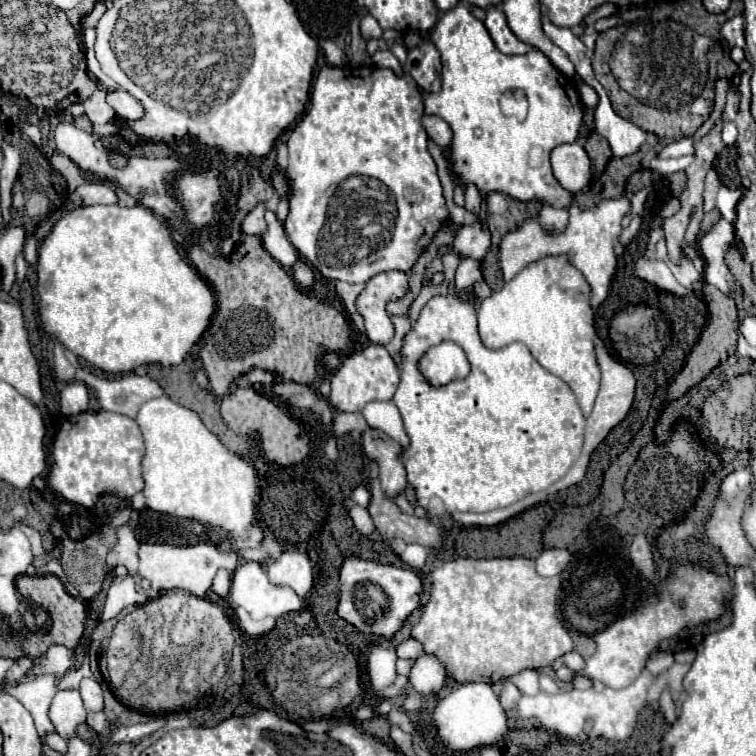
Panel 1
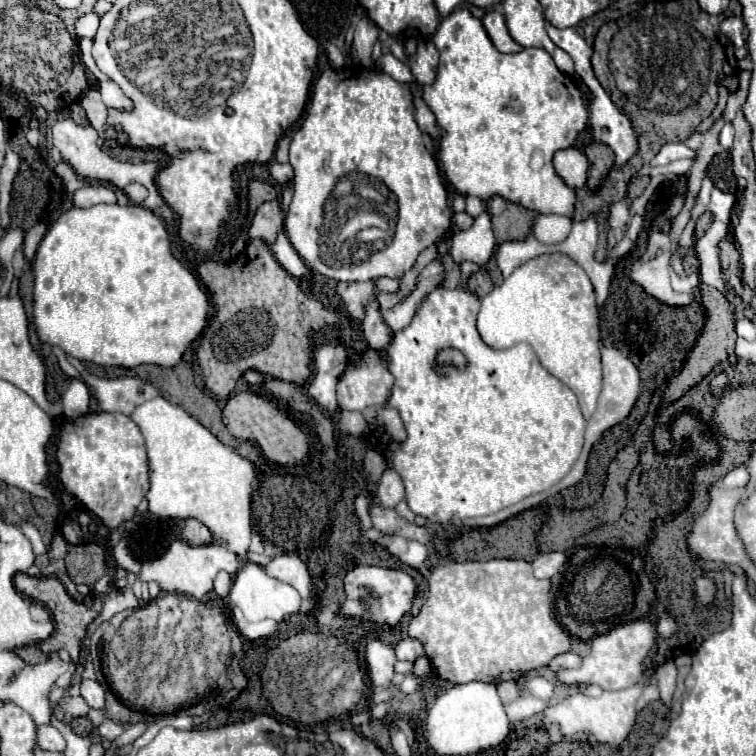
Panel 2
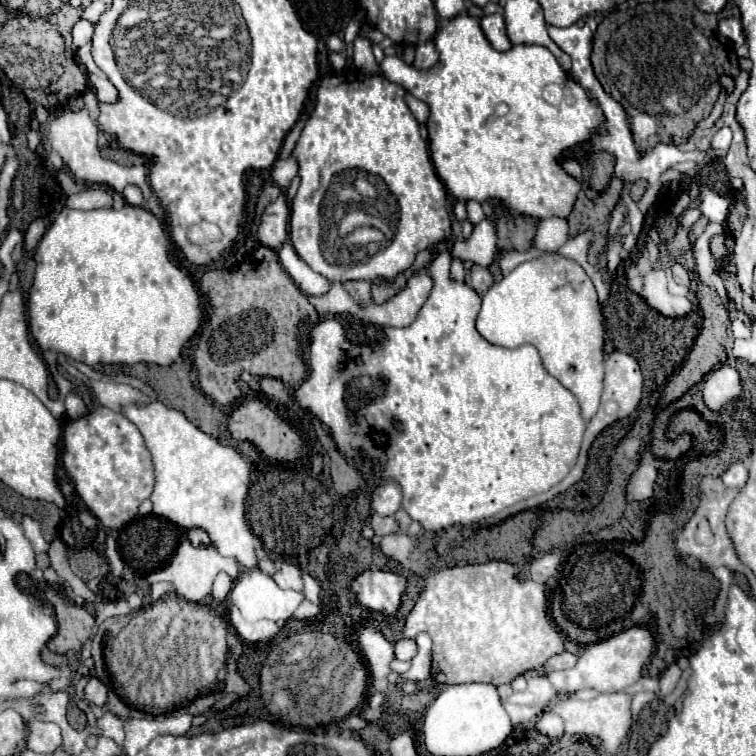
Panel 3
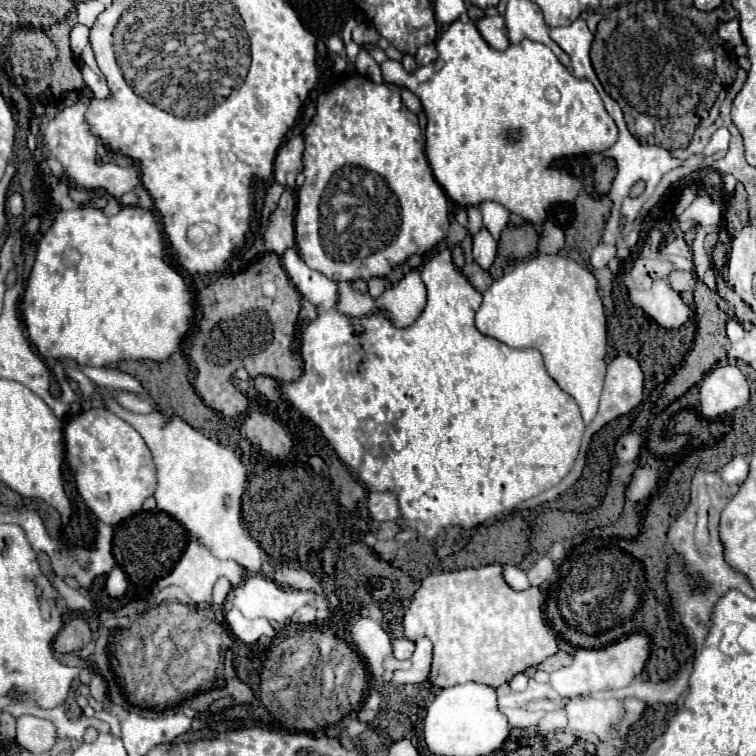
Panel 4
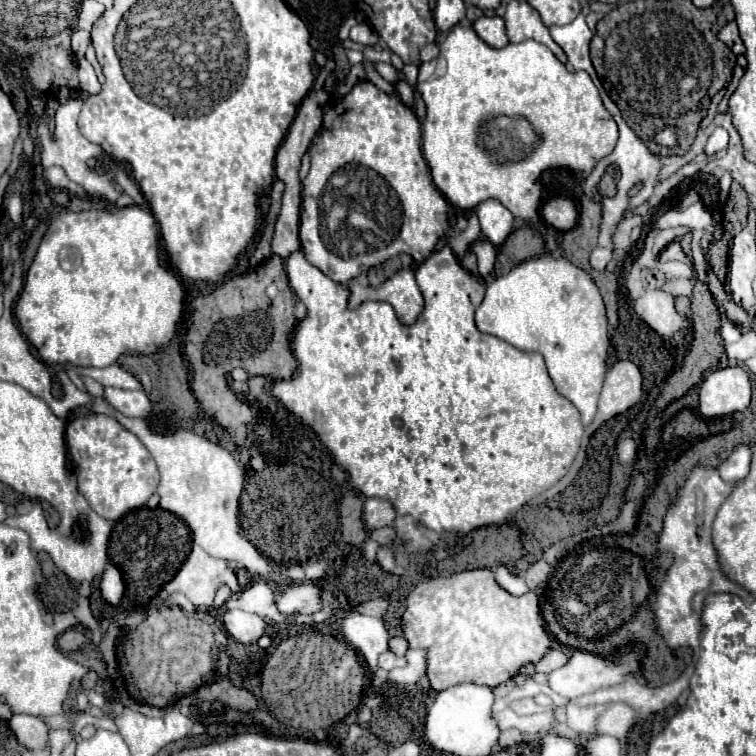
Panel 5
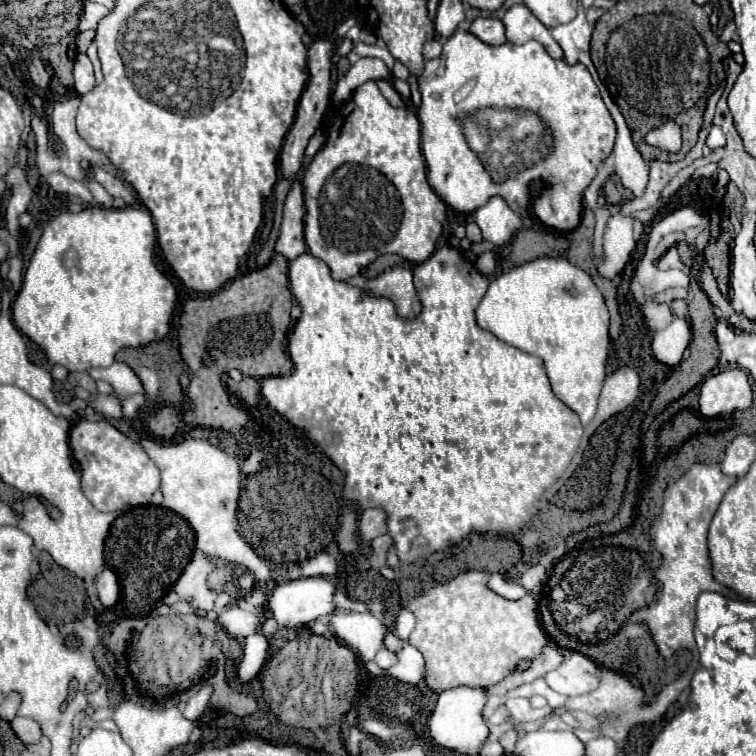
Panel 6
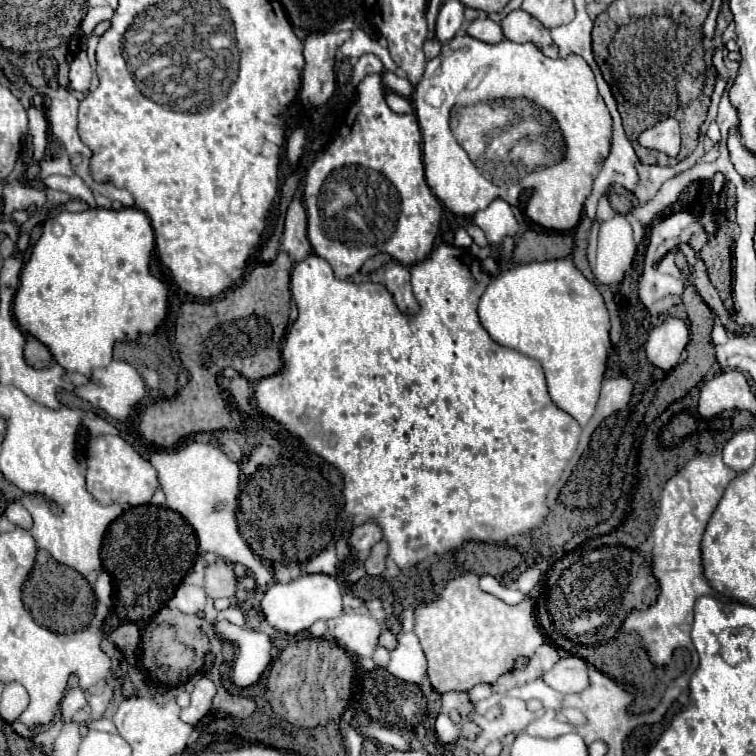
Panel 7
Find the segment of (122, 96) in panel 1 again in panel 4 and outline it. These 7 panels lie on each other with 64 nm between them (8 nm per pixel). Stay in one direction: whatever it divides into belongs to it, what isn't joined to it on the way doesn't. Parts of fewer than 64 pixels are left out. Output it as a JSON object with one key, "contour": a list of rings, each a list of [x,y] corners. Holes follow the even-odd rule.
{"contour":[[[82,64],[82,80],[84,80],[84,84],[92,90],[92,94],[94,94],[94,98],[104,98],[104,96],[108,96],[108,86],[106,86],[106,82],[102,80],[102,78],[98,78],[86,64]]]}

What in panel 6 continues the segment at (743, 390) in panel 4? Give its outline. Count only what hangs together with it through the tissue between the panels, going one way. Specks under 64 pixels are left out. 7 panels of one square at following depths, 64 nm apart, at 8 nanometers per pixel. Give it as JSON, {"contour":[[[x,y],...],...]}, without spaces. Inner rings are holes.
{"contour":[[[724,370],[700,386],[700,414],[706,418],[726,414],[730,410],[750,408],[750,382],[742,370]]]}

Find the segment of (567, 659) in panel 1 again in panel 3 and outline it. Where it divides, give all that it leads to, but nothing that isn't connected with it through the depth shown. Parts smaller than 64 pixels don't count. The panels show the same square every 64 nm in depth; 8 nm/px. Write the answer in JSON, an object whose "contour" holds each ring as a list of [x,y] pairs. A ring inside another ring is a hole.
{"contour":[[[560,652],[556,656],[552,656],[546,664],[544,664],[544,670],[546,672],[552,672],[552,670],[564,670],[564,668],[572,668],[576,664],[576,656],[570,654],[570,652]]]}

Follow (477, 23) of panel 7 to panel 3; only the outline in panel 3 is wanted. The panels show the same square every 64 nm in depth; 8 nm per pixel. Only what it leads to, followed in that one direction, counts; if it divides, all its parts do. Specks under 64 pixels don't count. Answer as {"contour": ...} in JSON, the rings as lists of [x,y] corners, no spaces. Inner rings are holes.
{"contour":[[[492,14],[492,16],[484,16],[480,20],[480,28],[486,36],[486,40],[498,50],[498,52],[506,52],[508,48],[512,48],[508,36],[506,36],[506,26],[504,26],[504,18],[502,14]]]}

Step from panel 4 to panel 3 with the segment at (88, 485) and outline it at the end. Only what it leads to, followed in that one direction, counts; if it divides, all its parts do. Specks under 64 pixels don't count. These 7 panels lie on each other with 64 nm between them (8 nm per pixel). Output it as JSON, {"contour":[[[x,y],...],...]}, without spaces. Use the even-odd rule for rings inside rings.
{"contour":[[[96,406],[92,412],[64,426],[62,464],[74,480],[76,492],[92,510],[92,514],[112,530],[122,528],[138,516],[142,500],[154,490],[152,456],[140,436],[140,430],[120,412]]]}

